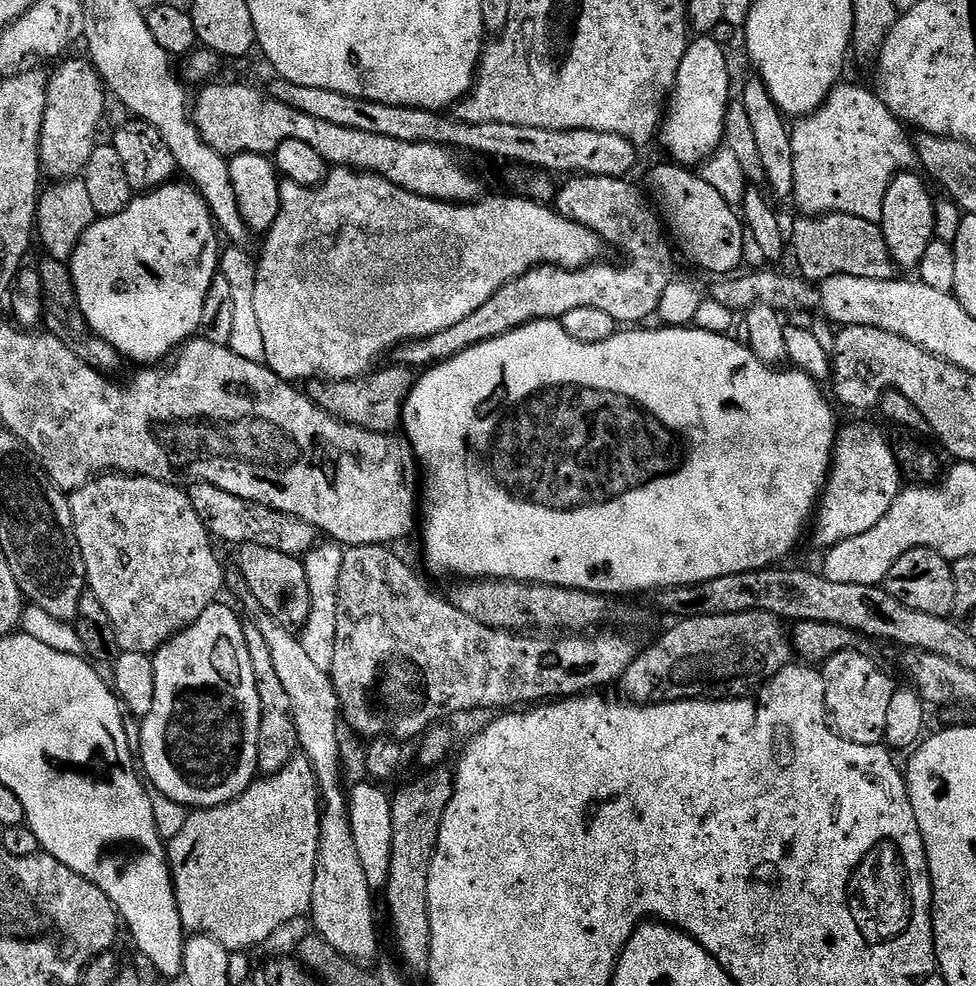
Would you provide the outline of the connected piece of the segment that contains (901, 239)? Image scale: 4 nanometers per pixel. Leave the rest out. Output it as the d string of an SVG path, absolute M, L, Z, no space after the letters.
M905 170L892 179L892 185L882 202L880 224L884 230L886 246L897 269L919 269L922 254L926 254L926 246L930 246L930 242L937 235L936 204L932 201L927 186L912 173L912 170Z

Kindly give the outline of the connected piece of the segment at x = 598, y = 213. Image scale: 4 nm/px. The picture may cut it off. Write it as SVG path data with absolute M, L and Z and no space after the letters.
M580 174L569 180L572 181L565 188L559 189L554 201L555 211L593 230L603 229L603 224L612 220L613 230L620 236L625 235L624 240L628 243L628 264L615 268L612 264L597 262L575 270L558 268L555 264L529 268L518 279L502 286L502 290L498 290L498 294L494 294L486 306L474 310L470 318L462 318L458 326L450 326L450 330L441 330L421 340L399 344L394 349L397 365L427 370L482 342L502 338L502 334L510 334L530 322L560 320L570 314L570 310L585 306L591 306L593 310L606 310L606 314L610 314L610 318L614 318L620 326L640 326L656 316L662 293L674 279L672 256L664 249L665 233L657 213L651 207L648 209L646 205L639 204L640 192L634 185L627 184L627 179Z

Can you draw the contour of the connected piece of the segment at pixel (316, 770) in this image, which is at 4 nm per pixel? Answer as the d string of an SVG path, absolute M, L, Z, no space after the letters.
M251 594L245 595L244 608L249 612L249 617L255 618L254 623L258 630L262 630L262 638L266 638L266 646L270 646L270 658L274 661L274 670L278 670L278 678L290 694L292 699L292 717L296 722L298 730L299 751L308 757L312 763L312 772L316 781L320 784L322 793L322 811L320 814L320 857L316 863L314 874L314 894L312 895L312 906L310 917L316 923L315 935L321 936L334 950L338 950L349 960L357 962L368 962L376 956L380 948L380 940L376 937L376 908L372 905L374 893L372 892L365 871L358 862L357 847L354 846L354 837L351 833L351 822L348 817L348 801L346 792L340 789L340 732L342 728L342 713L340 711L340 699L332 685L332 678L329 673L318 670L314 661L306 655L302 642L298 639L295 631L284 628L269 616L261 614L260 603Z

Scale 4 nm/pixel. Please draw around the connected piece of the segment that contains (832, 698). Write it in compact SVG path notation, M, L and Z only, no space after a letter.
M860 650L839 652L822 665L824 707L830 723L840 737L855 744L880 744L886 730L886 710L894 691L892 680L879 672Z

